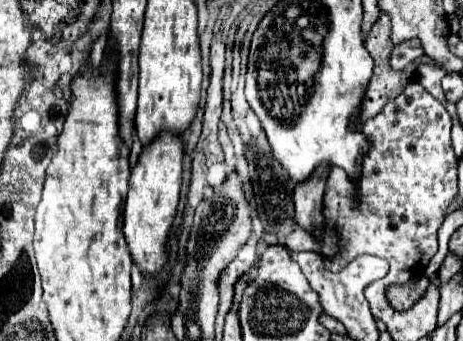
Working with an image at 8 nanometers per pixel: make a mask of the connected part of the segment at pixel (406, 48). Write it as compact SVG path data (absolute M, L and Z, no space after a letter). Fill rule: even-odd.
M405 40L401 44L397 44L393 48L393 54L391 54L391 66L393 70L403 70L405 66L413 64L415 60L419 60L423 56L423 48L421 48L421 42L419 40Z

